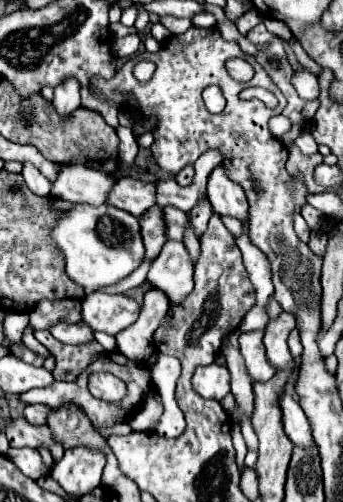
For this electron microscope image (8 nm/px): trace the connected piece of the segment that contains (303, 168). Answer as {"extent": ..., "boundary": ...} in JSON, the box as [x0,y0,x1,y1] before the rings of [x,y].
{"extent":[286,142,324,194],"boundary":[[[294,142],[290,144],[290,160],[286,164],[286,170],[290,174],[296,174],[296,176],[302,176],[308,190],[312,194],[316,192],[324,192],[322,186],[318,186],[314,180],[312,180],[312,164],[322,164],[322,154],[314,154],[314,156],[304,156],[296,146]]]}

